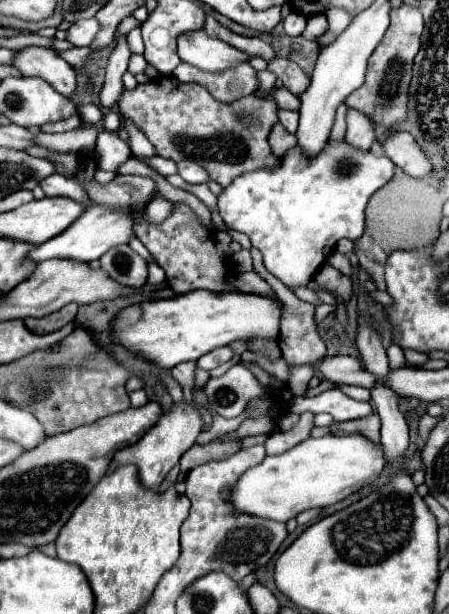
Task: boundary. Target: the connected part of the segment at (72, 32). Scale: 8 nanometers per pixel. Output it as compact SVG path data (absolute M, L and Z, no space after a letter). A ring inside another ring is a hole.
M81 19L79 23L71 25L65 31L67 33L65 39L75 47L86 47L93 42L97 31L99 31L99 23L95 23L95 19Z

